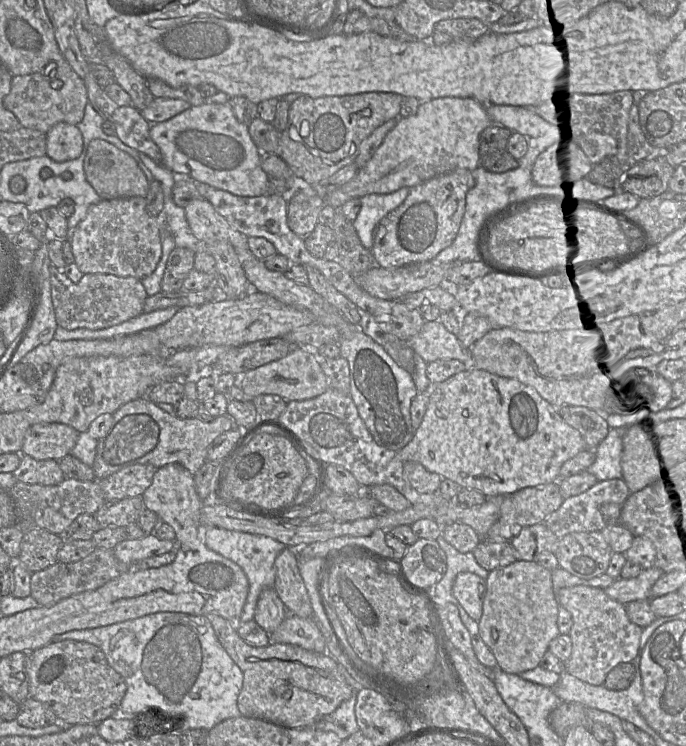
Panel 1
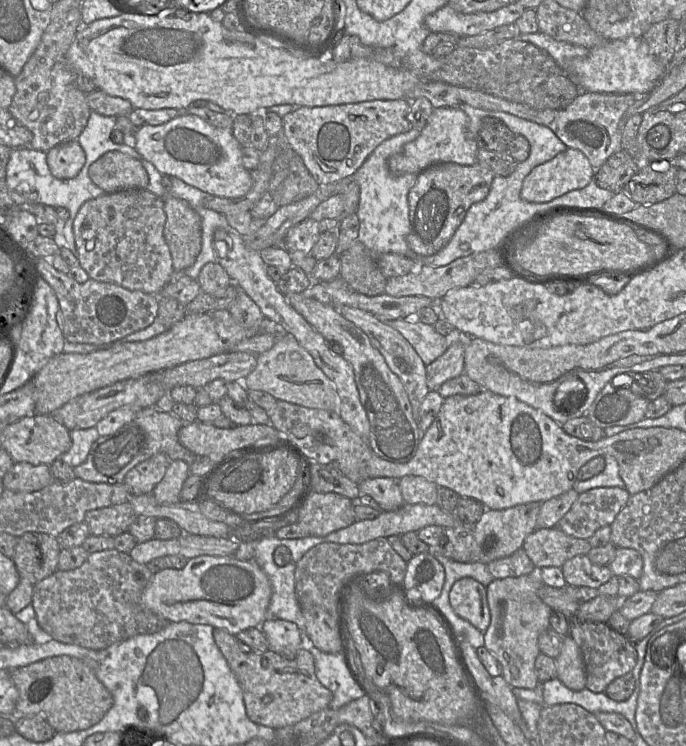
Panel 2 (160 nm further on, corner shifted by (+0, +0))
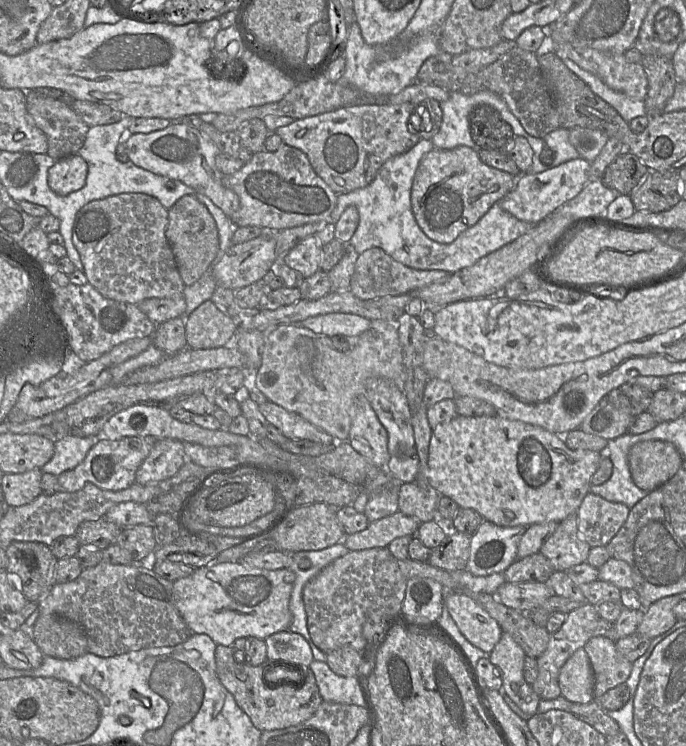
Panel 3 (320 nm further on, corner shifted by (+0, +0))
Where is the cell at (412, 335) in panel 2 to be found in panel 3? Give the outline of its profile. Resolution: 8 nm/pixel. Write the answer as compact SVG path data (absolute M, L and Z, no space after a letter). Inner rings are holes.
M351 313L317 315L297 323L297 325L327 337L338 334L359 336L369 328L370 324L371 320Z

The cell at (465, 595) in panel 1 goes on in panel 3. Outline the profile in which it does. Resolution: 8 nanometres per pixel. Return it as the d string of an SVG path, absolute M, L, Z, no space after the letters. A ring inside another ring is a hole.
M470 593L448 594L445 605L462 635L489 655L502 635L498 623L476 603Z

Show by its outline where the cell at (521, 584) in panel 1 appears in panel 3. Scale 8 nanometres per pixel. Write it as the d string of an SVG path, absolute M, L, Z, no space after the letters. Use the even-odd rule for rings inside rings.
M502 632L488 659L499 668L502 687L509 698L526 714L538 713L539 696L523 676L526 654L513 638Z

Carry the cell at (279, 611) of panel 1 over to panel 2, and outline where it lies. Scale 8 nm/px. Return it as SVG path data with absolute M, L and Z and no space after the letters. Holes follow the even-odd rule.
M266 619L260 626L272 650L284 657L294 656L301 649L298 626L281 619Z

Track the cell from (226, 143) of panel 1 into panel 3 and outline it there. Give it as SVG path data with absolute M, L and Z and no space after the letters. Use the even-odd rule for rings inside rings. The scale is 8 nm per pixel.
M173 122L165 129L147 134L127 134L124 138L129 160L136 166L170 180L179 180L185 185L204 194L231 217L240 207L238 195L224 187L223 176L216 167L216 156L219 150L198 129L183 122Z

